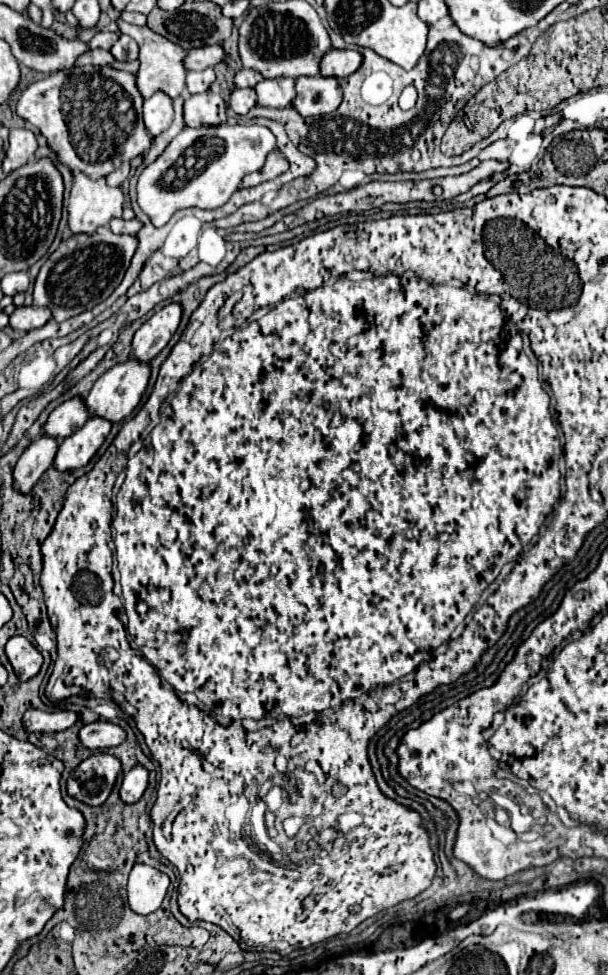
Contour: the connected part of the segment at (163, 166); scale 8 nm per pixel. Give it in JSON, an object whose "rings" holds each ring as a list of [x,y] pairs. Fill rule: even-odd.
{"rings":[[[220,123],[196,129],[184,127],[164,153],[142,171],[138,179],[138,205],[154,227],[162,227],[178,209],[218,209],[240,189],[244,175],[264,165],[266,155],[274,147],[276,137],[262,125]]]}

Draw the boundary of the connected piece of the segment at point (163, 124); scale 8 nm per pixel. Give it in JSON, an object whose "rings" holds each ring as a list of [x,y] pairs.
{"rings":[[[158,91],[156,95],[144,101],[142,119],[150,137],[156,137],[162,131],[166,131],[172,123],[172,117],[174,117],[174,109],[172,109],[172,99],[168,99],[168,95]]]}

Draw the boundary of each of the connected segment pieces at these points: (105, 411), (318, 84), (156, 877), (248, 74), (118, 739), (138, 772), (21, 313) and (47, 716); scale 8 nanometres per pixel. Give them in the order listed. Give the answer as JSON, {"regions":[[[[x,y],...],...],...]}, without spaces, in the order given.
{"regions":[[[[130,357],[128,361],[124,363],[118,363],[114,365],[112,369],[108,369],[92,387],[92,391],[88,393],[88,397],[84,399],[88,409],[90,409],[90,415],[100,415],[112,423],[116,421],[122,421],[124,417],[128,417],[136,405],[140,403],[142,399],[142,393],[146,391],[148,387],[148,381],[150,381],[150,365],[148,363],[142,363],[134,357]]],[[[300,77],[296,79],[294,109],[302,117],[326,115],[342,103],[342,85],[334,77]]],[[[134,865],[128,879],[128,903],[130,909],[148,915],[156,911],[168,891],[170,879],[166,873],[150,867],[150,865]]],[[[240,69],[236,75],[234,75],[234,85],[236,87],[256,87],[256,83],[260,83],[262,75],[258,71],[252,71],[252,69]]],[[[96,721],[80,729],[80,741],[88,749],[110,749],[120,745],[124,739],[126,733],[122,731],[122,727],[110,721]]],[[[136,765],[128,771],[128,775],[124,775],[120,797],[124,803],[136,803],[142,797],[146,787],[148,787],[148,769],[142,765]]],[[[18,307],[12,315],[10,315],[10,327],[14,331],[32,331],[42,327],[44,323],[48,323],[52,317],[52,313],[48,311],[48,307]]],[[[28,709],[24,713],[24,729],[28,733],[58,733],[76,723],[78,715],[74,711],[46,713],[40,709]]]]}

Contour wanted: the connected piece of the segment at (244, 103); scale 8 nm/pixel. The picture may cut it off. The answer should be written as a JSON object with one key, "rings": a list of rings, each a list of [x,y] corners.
{"rings":[[[234,89],[228,105],[236,115],[246,115],[256,105],[256,91],[254,89]]]}

